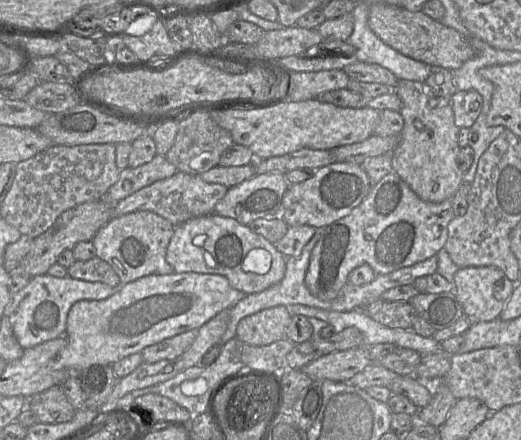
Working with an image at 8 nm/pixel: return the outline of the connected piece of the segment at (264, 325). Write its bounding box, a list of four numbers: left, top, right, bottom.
[236,305,291,346]

